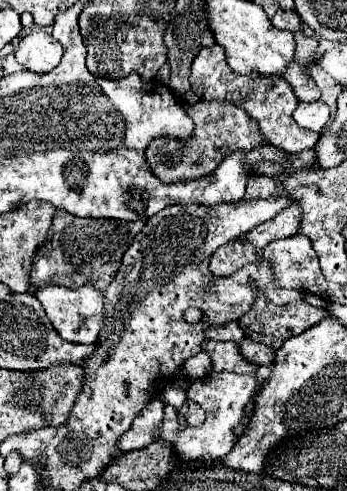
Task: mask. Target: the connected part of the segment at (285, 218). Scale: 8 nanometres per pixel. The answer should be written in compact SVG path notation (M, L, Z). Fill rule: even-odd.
M294 203L288 209L284 209L282 213L278 213L276 219L266 221L264 225L258 225L258 229L252 229L252 233L244 235L242 241L252 241L252 245L256 245L256 249L262 249L264 245L268 245L274 239L292 237L292 233L298 233L300 219L302 219L302 209L300 209L300 205Z

